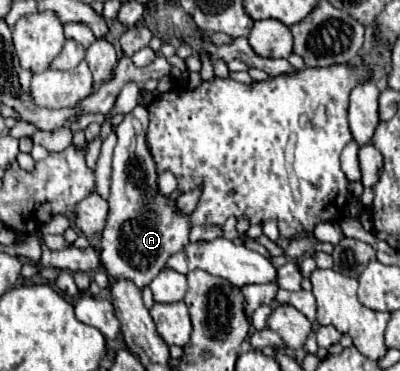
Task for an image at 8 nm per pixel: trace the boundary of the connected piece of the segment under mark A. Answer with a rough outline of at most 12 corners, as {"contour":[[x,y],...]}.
{"contour":[[146,108],[114,128],[100,256],[142,290],[188,244],[158,190]]}

